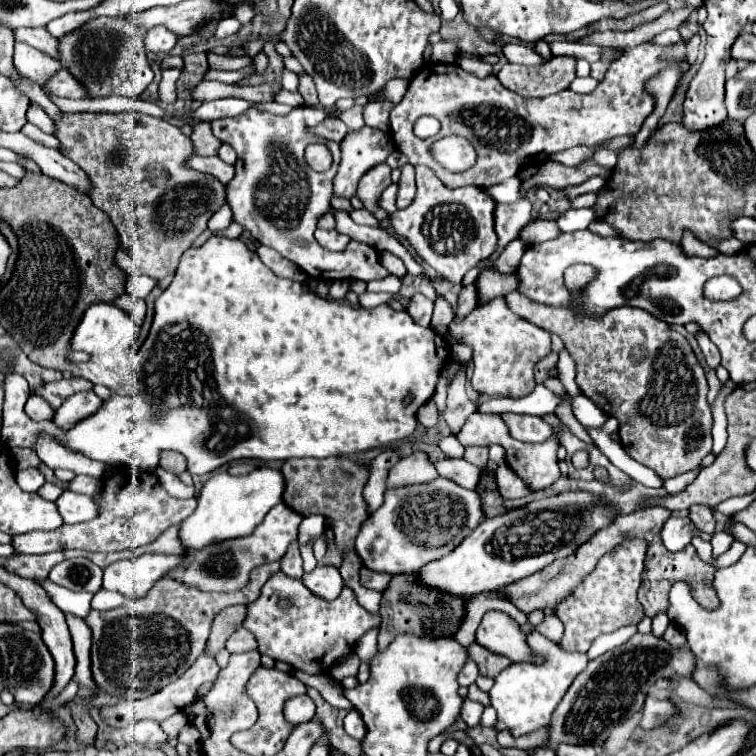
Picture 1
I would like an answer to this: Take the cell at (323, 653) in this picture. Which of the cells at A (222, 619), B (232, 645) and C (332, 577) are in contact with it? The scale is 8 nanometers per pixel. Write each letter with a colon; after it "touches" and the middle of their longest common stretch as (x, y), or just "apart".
A: touches (244, 615)
B: touches (252, 634)
C: touches (316, 595)

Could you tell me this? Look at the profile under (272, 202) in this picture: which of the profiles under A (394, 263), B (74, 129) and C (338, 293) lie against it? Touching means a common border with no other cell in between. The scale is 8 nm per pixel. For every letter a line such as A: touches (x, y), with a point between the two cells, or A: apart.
A: touches (382, 265)
B: touches (226, 193)
C: touches (341, 280)

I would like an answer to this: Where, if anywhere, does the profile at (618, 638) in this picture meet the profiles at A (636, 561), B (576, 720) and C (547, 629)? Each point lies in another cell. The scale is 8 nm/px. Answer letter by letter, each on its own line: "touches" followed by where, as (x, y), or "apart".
A: touches (616, 630)
B: touches (614, 647)
C: apart

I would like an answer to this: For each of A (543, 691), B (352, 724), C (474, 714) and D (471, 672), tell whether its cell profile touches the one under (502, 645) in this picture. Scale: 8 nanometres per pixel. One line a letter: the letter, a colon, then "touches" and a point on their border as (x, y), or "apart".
A: touches (534, 652)
B: apart
C: apart
D: apart

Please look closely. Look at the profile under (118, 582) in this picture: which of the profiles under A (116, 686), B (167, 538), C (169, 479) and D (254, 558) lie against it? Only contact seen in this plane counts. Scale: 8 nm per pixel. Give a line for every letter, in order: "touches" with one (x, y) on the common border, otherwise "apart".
A: touches (150, 589)
B: touches (169, 554)
C: apart
D: touches (181, 567)

